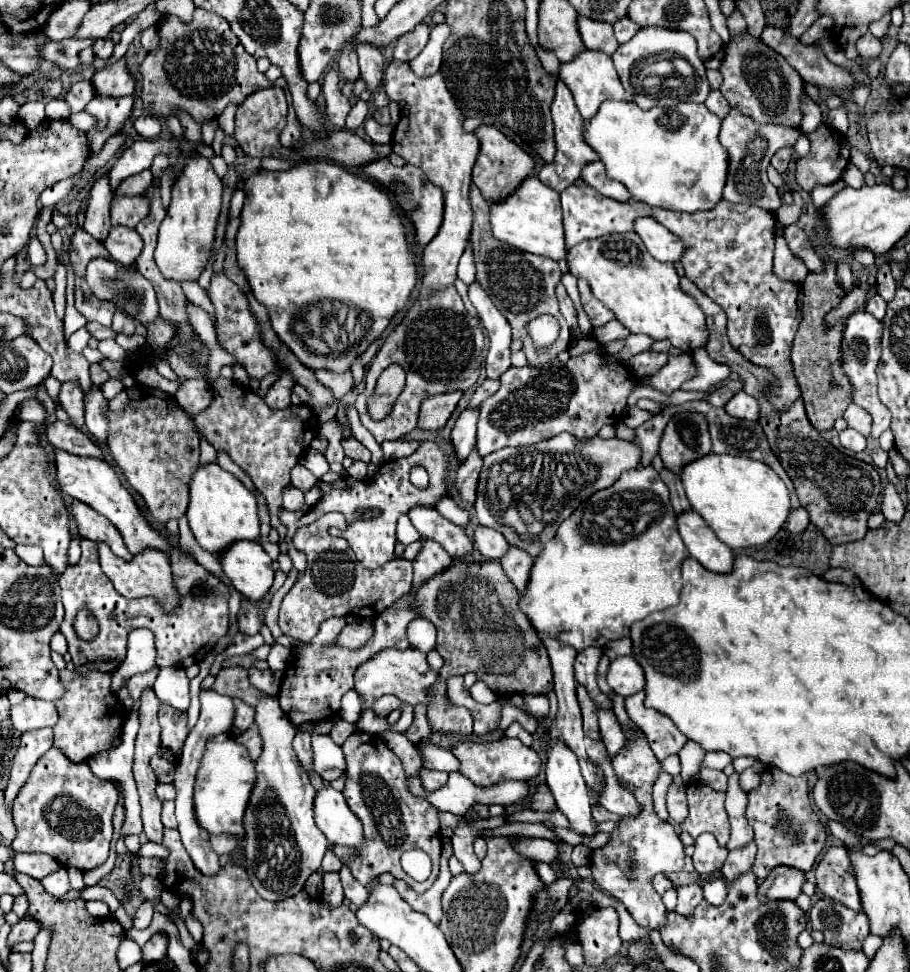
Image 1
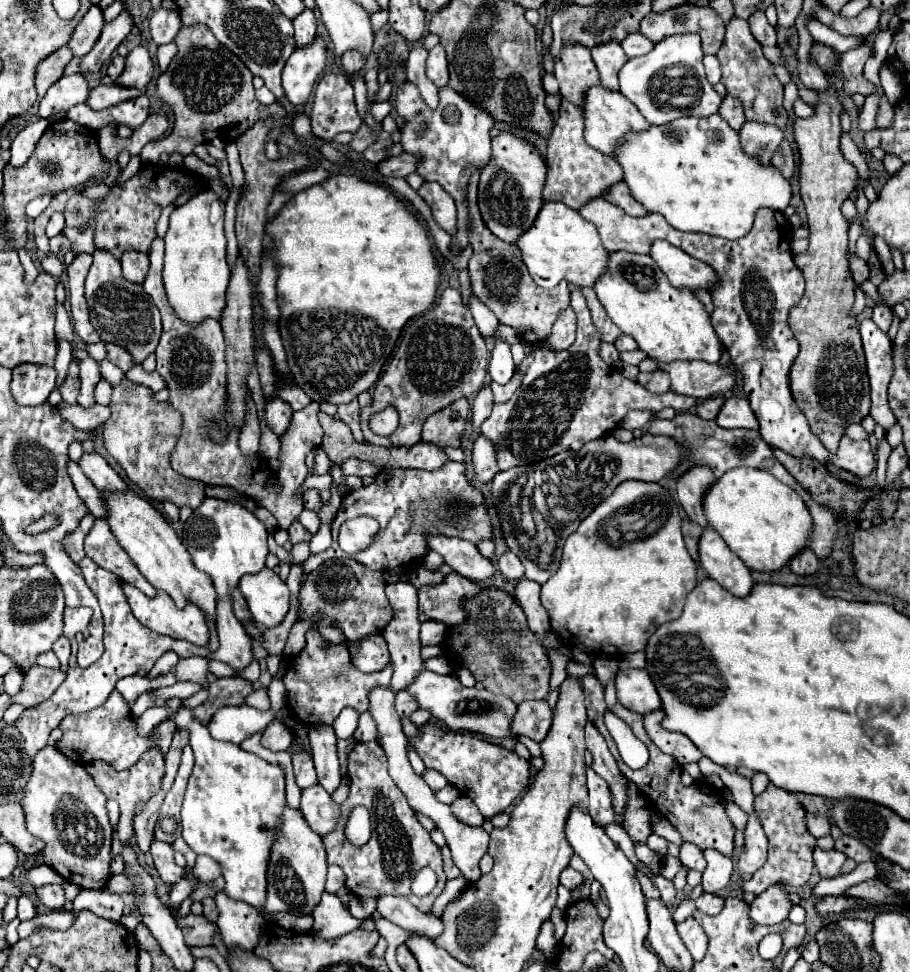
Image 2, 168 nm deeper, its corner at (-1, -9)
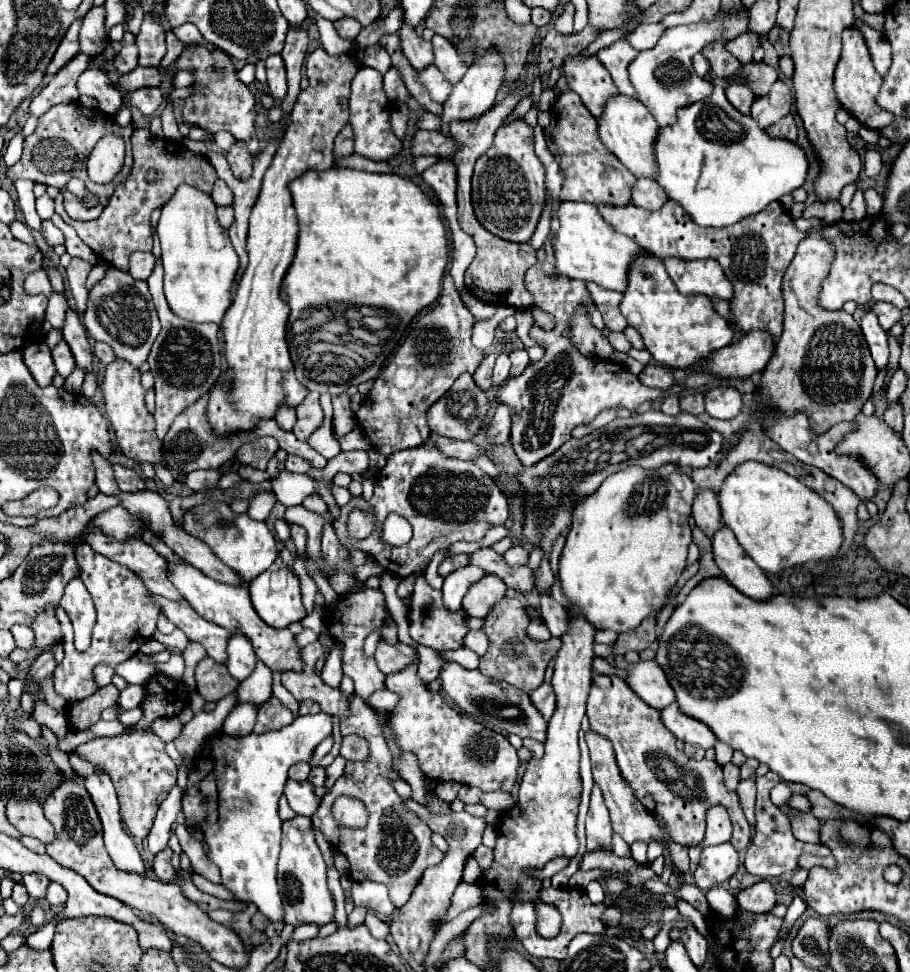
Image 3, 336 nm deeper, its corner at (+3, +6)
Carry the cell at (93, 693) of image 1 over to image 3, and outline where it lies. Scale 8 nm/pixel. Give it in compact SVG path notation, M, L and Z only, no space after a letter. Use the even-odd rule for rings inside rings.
M110 683L102 689L98 689L92 697L86 697L80 703L70 705L70 711L68 711L70 727L76 731L82 731L82 729L88 729L90 725L94 725L106 707L114 707L118 703L118 693L120 691Z

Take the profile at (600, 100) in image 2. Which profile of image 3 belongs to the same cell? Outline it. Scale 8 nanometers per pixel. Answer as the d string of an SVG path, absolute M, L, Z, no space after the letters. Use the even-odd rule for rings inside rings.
M616 95L608 101L604 115L598 119L598 133L602 143L616 153L616 157L636 175L636 177L648 177L656 179L658 169L656 169L656 159L654 159L654 143L656 143L656 133L658 133L656 119L650 115L650 111L640 103L624 95Z

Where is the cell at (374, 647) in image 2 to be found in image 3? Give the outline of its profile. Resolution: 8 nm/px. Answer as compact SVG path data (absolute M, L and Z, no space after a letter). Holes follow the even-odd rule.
M386 641L378 643L378 651L374 655L380 671L384 675L388 673L398 673L400 669L406 669L408 665L418 661L418 651L414 647L408 647L404 643L388 645Z

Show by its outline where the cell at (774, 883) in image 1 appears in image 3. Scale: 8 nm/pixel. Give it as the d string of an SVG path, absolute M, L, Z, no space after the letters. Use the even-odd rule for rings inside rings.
M760 881L748 889L742 889L736 899L740 909L750 913L768 913L776 905L774 887L768 881Z

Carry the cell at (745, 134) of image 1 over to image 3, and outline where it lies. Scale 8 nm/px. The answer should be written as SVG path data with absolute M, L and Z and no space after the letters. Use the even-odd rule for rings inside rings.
M778 79L770 93L764 95L764 97L758 97L752 105L752 119L762 127L766 129L768 125L776 123L778 119L782 119L786 113L790 113L790 107L792 107L792 89L786 81Z

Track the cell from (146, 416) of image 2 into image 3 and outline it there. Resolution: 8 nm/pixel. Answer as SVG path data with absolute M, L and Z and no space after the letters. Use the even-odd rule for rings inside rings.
M116 359L114 363L106 367L102 393L106 399L106 415L112 423L112 429L114 429L114 435L118 439L122 453L134 459L136 463L144 463L144 461L152 465L162 463L162 443L154 431L154 417L146 411L146 405L144 405L146 391L140 385L140 371L128 361Z

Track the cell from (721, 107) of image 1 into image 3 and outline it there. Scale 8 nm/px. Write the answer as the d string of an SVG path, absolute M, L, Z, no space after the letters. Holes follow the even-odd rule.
M728 83L726 97L740 113L750 115L750 107L752 107L752 101L754 101L754 93L750 91L750 87L738 85L738 83Z

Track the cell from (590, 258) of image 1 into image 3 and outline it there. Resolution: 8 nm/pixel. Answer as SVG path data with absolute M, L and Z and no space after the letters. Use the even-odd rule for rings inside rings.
M656 257L634 261L620 311L628 319L628 325L642 335L654 361L670 369L690 369L708 359L712 351L730 345L734 337L732 325L714 311L712 301L708 297L684 297L666 273L664 263Z

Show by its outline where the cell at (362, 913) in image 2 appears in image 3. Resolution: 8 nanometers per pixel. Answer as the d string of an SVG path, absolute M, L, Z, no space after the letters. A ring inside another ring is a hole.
M354 907L351 914L348 915L347 926L352 928L363 924L366 915L367 909L365 907Z

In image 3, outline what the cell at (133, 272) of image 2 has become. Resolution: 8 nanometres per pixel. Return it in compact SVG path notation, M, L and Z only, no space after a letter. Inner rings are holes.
M142 251L132 253L132 257L130 257L130 275L134 279L146 281L152 275L154 267L156 267L156 257L152 253L142 253Z

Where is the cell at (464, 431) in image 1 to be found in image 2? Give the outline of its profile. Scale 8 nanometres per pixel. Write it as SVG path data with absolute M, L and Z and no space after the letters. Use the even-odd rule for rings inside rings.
M486 384L480 392L478 392L478 396L474 398L474 404L472 404L472 426L474 428L480 428L482 426L482 422L490 416L490 412L492 412L492 406L494 406L494 402L492 402L492 392L490 392L490 386Z

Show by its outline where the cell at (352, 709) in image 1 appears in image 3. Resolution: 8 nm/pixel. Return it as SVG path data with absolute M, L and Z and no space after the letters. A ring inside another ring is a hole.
M320 711L316 715L296 717L292 725L286 725L280 731L268 731L264 735L250 733L246 737L214 735L206 741L204 753L196 757L196 769L188 775L188 787L184 793L184 815L186 823L198 821L204 829L204 841L208 845L208 859L220 867L222 883L232 891L240 901L252 901L258 911L270 921L266 929L268 937L276 937L284 929L284 909L276 885L276 861L280 853L280 833L282 821L278 817L278 799L284 791L286 773L292 765L300 761L310 761L314 749L332 733L332 715Z

